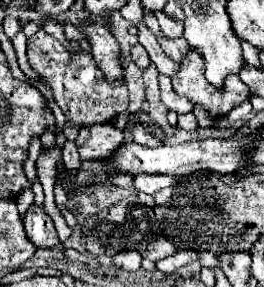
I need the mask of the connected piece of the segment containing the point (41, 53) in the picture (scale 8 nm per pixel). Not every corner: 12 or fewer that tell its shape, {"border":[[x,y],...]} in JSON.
{"border":[[44,29],[28,63],[74,127],[128,109],[88,51],[70,53]]}

